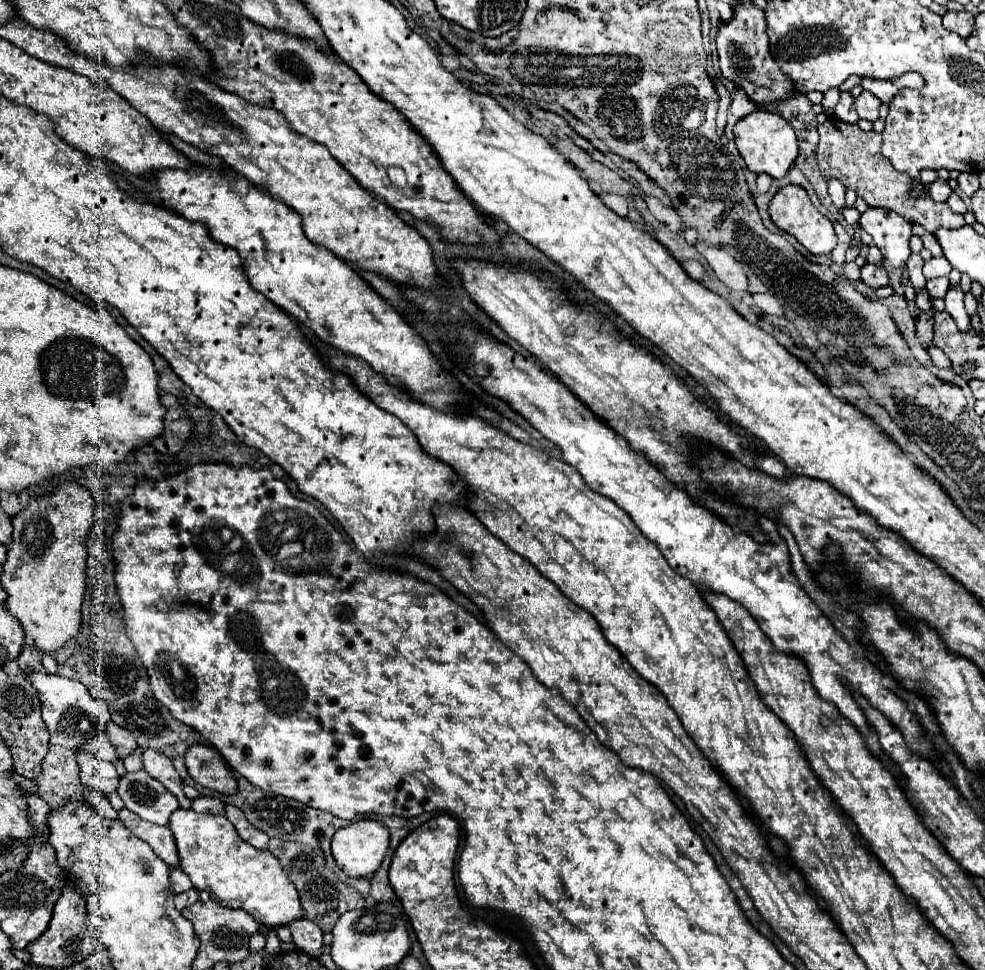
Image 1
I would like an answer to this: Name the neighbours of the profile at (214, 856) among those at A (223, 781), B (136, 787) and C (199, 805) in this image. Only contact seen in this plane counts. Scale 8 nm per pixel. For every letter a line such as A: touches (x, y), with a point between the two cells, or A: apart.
A: apart
B: touches (170, 815)
C: touches (204, 812)

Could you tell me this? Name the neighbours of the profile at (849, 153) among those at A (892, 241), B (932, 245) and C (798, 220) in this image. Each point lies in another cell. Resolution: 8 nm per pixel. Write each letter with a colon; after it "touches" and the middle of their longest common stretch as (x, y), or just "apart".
A: touches (892, 211)
B: touches (923, 227)
C: apart

